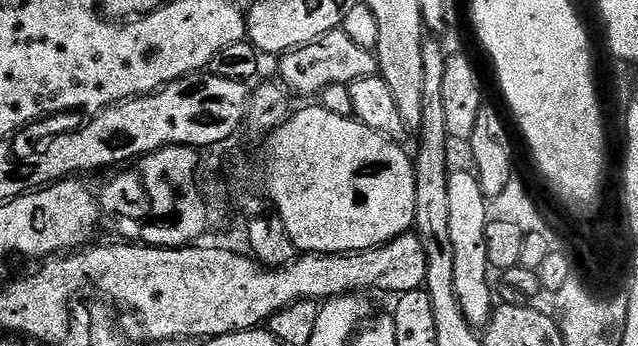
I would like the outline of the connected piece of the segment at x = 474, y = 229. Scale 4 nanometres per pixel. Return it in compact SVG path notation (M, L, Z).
M450 171L448 189L448 210L451 218L448 225L451 228L452 249L455 250L454 288L458 296L466 320L477 330L484 329L490 316L495 311L493 304L493 288L489 285L489 259L487 258L487 226L491 213L487 205L487 197L483 194L481 184L472 171Z

